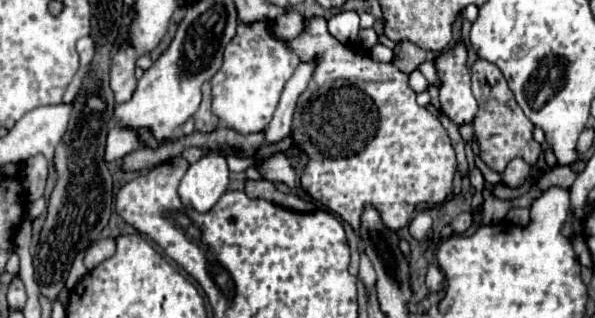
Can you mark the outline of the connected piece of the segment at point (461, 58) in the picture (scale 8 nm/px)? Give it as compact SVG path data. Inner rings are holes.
M458 41L450 51L440 53L434 59L434 67L440 79L440 105L442 111L456 123L472 123L478 103L470 91L468 51L464 41Z

